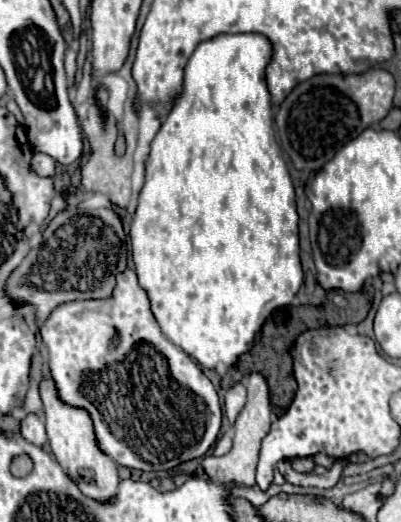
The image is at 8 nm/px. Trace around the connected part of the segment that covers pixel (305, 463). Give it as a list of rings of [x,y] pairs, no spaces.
[[[293,458],[291,460],[291,466],[297,470],[297,472],[305,472],[305,474],[311,474],[313,472],[313,468],[315,468],[315,462],[313,462],[313,458]]]

